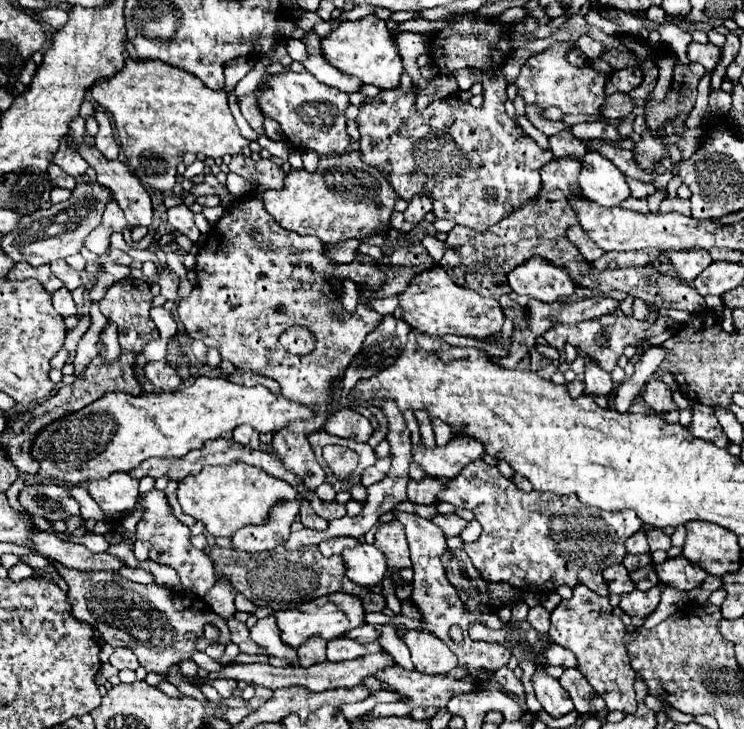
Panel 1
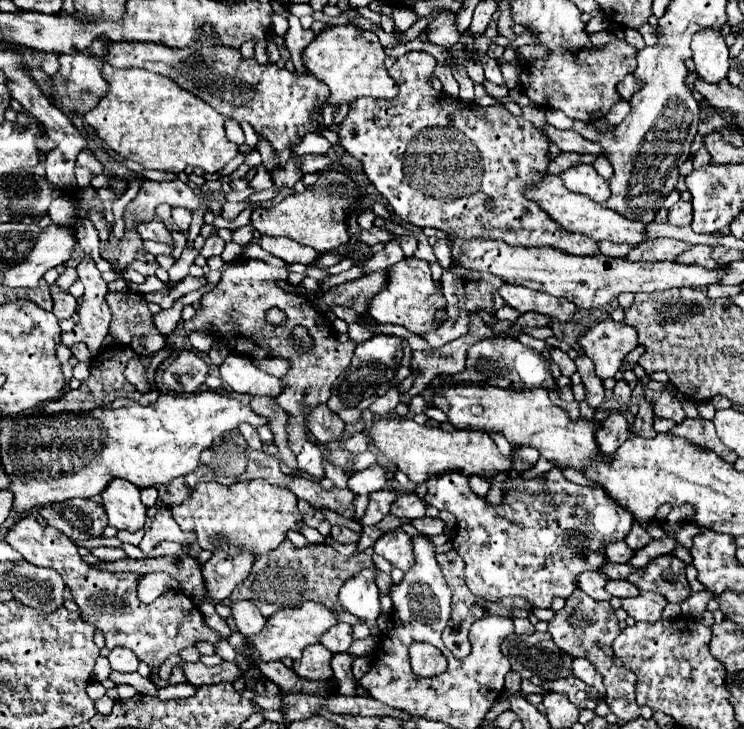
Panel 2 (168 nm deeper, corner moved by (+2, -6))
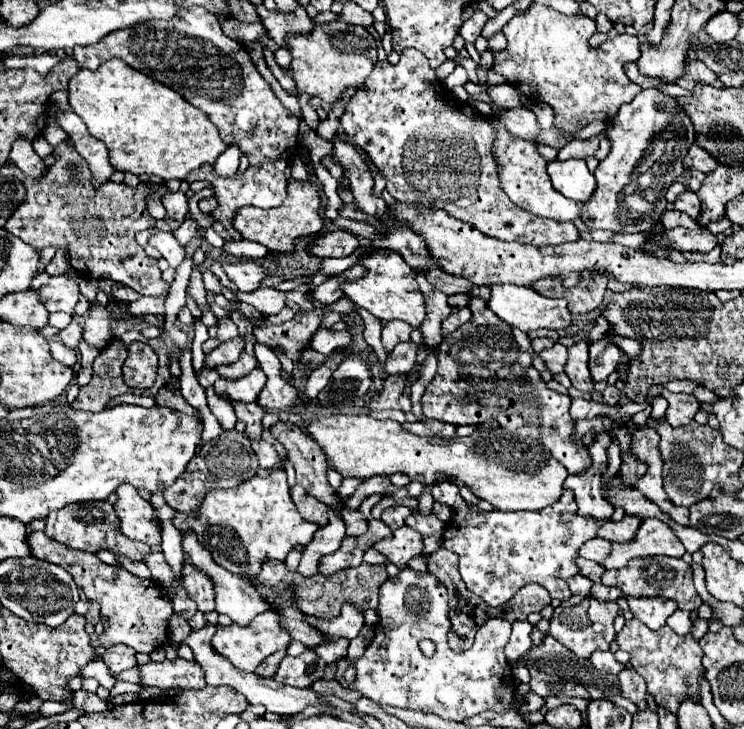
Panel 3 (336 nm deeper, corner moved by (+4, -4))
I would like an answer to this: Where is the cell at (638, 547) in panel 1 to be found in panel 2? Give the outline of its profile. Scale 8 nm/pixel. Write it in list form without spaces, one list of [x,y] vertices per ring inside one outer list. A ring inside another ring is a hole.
[[[625,542],[621,544],[609,544],[609,548],[605,548],[605,556],[609,556],[611,562],[629,562],[633,558],[635,550],[631,550]]]

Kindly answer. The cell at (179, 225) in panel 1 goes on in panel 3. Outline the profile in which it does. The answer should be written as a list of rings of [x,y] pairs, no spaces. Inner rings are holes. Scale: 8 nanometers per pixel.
[[[181,190],[175,192],[175,194],[165,194],[161,198],[161,202],[163,202],[169,218],[175,218],[177,222],[183,222],[189,208],[187,208],[187,196]]]

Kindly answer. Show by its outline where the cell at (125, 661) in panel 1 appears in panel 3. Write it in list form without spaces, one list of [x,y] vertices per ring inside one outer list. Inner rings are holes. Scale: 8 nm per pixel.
[[[115,644],[111,648],[105,650],[105,654],[101,656],[101,660],[107,664],[107,668],[115,674],[123,672],[123,670],[129,670],[133,666],[137,666],[137,660],[135,660],[135,650],[123,646],[123,644]]]

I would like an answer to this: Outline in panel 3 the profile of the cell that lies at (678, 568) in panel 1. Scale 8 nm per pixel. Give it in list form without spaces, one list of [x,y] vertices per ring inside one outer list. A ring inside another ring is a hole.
[[[649,556],[649,558],[633,558],[627,562],[627,566],[619,570],[607,570],[601,576],[601,584],[619,588],[625,596],[665,596],[679,604],[679,610],[693,612],[699,610],[701,598],[695,592],[693,586],[693,568],[691,564],[679,560],[679,558],[663,558],[663,556]]]

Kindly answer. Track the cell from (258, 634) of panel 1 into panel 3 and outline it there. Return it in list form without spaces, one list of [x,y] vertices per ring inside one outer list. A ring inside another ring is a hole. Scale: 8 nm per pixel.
[[[185,530],[185,532],[181,532],[181,534],[183,534],[183,550],[185,550],[185,554],[187,554],[189,560],[193,562],[193,566],[197,566],[199,570],[203,570],[203,572],[211,578],[211,582],[213,582],[213,586],[215,586],[215,610],[217,610],[217,614],[225,614],[225,616],[229,616],[233,622],[237,622],[237,624],[243,626],[245,622],[251,622],[257,614],[267,612],[267,610],[271,608],[271,606],[267,606],[267,602],[259,596],[259,592],[255,590],[255,586],[253,586],[247,578],[235,576],[235,574],[223,570],[223,568],[211,558],[211,554],[207,552],[207,548],[203,548],[203,546],[199,544],[197,534],[195,534],[193,530]]]

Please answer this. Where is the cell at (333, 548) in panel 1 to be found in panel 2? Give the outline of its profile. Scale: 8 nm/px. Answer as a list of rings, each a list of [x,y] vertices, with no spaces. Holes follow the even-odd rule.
[[[333,526],[331,528],[331,538],[339,544],[351,544],[351,542],[357,542],[359,540],[359,534],[345,528],[345,526]]]

